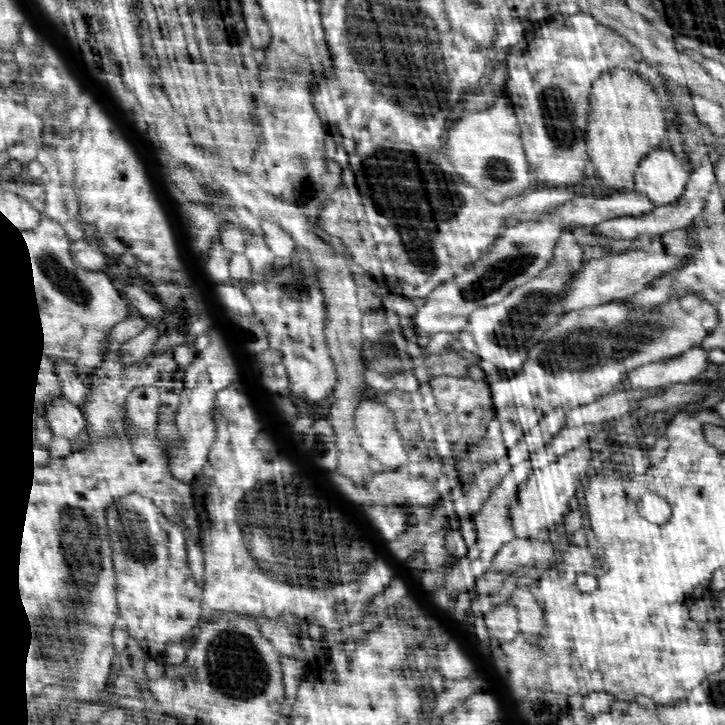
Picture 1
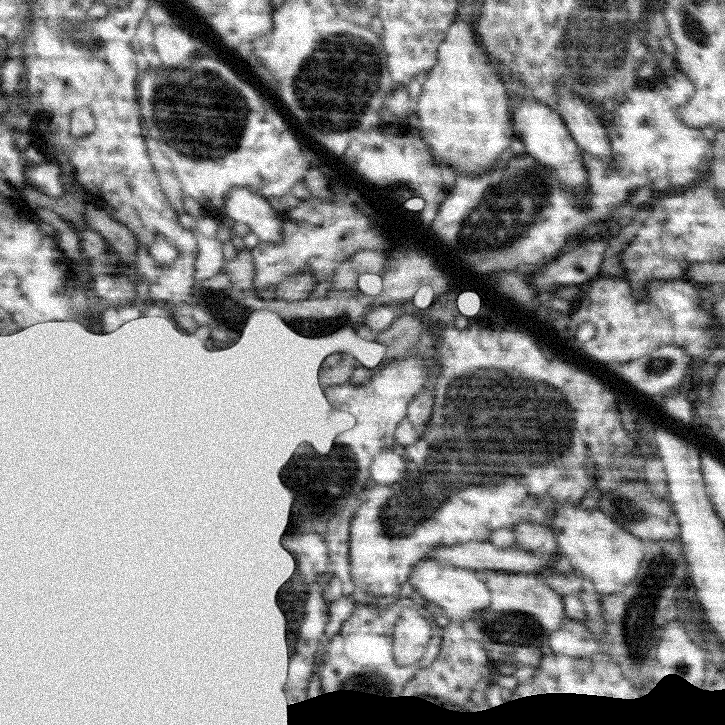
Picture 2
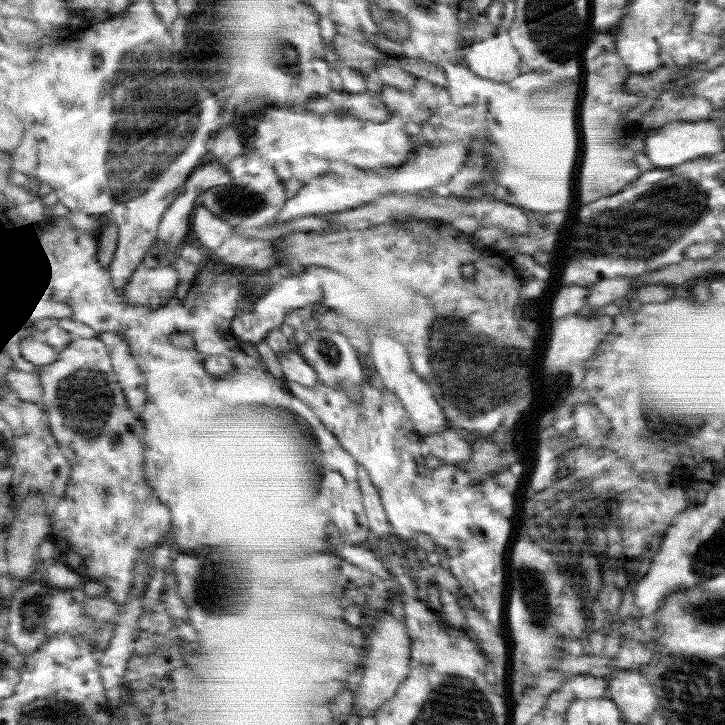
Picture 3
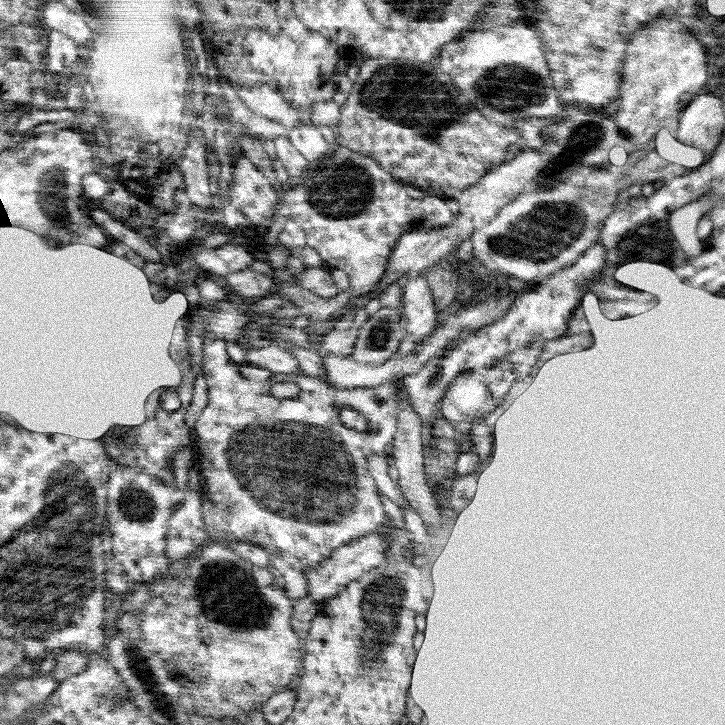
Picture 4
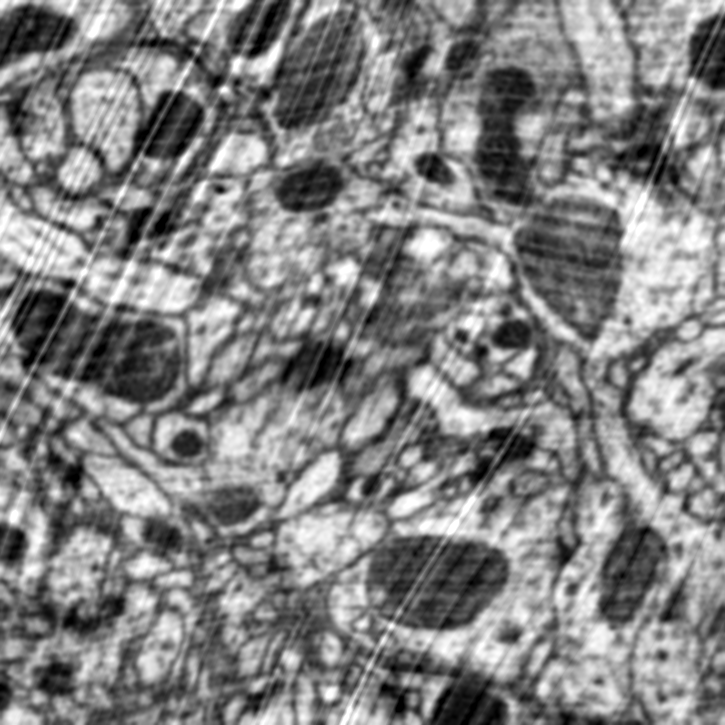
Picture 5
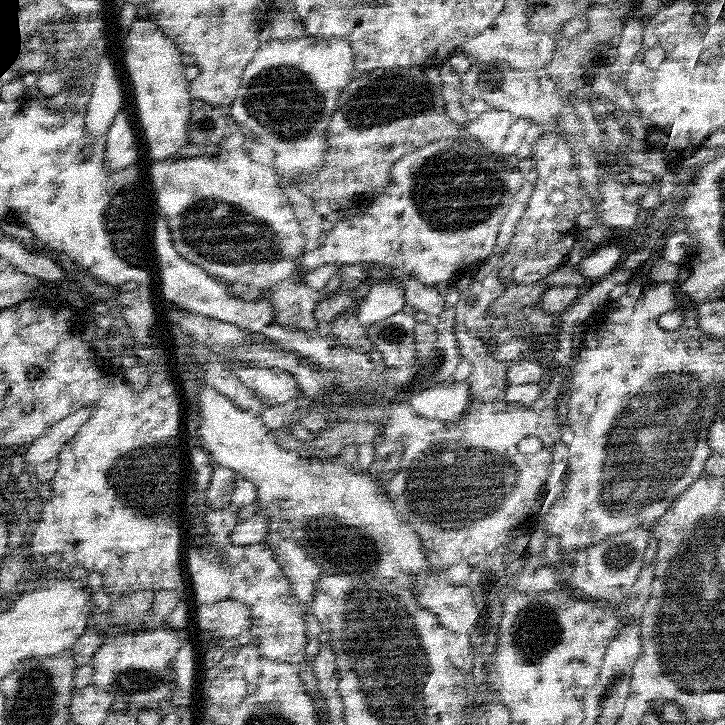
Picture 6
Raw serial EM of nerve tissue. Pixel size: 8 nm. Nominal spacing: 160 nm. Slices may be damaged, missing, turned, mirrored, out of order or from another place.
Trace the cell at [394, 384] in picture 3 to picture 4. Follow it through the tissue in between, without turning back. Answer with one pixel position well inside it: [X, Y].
[417, 307]

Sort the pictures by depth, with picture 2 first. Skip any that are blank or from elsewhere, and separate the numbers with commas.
2, 6, 4, 1, 5, 3

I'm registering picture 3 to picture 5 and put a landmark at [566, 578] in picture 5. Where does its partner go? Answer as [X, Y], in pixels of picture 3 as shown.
[146, 420]

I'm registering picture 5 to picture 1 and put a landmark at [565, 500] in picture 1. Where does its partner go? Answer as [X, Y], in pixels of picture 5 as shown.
[140, 520]

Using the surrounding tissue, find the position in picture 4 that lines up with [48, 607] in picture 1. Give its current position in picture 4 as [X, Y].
[36, 554]

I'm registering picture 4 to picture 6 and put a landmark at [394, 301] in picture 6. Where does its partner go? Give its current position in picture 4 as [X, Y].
[398, 282]

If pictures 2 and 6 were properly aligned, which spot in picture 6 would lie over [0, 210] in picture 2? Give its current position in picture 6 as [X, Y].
[652, 294]

